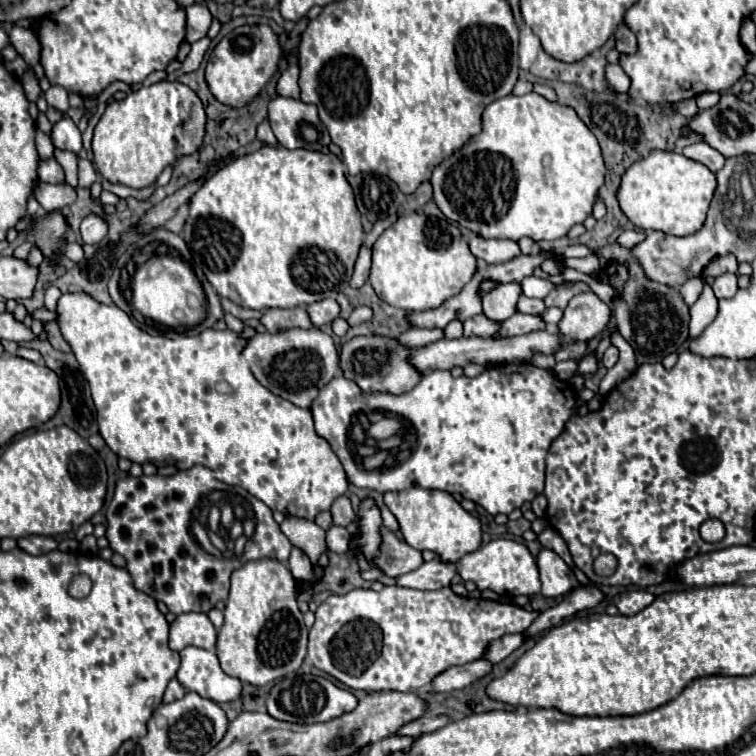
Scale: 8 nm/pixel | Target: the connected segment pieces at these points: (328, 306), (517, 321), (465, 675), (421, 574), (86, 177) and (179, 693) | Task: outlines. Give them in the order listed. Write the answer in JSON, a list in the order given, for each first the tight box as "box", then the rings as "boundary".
[{"box":[307,299,341,327],"boundary":[[[323,299],[323,301],[317,301],[317,303],[309,305],[307,311],[309,311],[309,317],[311,317],[313,325],[321,327],[325,323],[333,323],[339,317],[341,307],[335,299]]]},{"box":[499,313,545,337],"boundary":[[[513,313],[501,327],[499,335],[509,337],[509,335],[525,335],[531,331],[541,331],[545,329],[545,321],[541,315],[527,315],[527,313]]]},{"box":[431,659,491,691],"boundary":[[[477,659],[471,663],[465,663],[461,667],[449,667],[447,671],[439,673],[431,681],[431,691],[453,691],[453,689],[463,689],[477,681],[479,677],[487,675],[491,671],[491,663],[485,659]]]},{"box":[397,557,457,589],"boundary":[[[435,557],[433,561],[425,561],[415,571],[397,577],[397,585],[413,589],[441,589],[451,583],[455,573],[457,573],[455,563],[445,563],[443,559]]]},{"box":[79,159,97,187],"boundary":[[[79,159],[79,187],[91,187],[97,179],[95,167],[89,159]]]},{"box":[163,679,185,703],"boundary":[[[171,679],[167,685],[167,691],[163,695],[163,703],[171,703],[175,699],[181,699],[185,695],[185,689],[181,687],[181,683],[177,679]]]}]

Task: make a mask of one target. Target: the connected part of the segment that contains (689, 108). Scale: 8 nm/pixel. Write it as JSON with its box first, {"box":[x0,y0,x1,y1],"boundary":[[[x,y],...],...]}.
{"box":[673,99,699,119],"boundary":[[[689,99],[689,101],[681,101],[681,103],[673,105],[673,111],[685,115],[687,119],[693,119],[699,113],[699,107],[695,105],[695,99]]]}

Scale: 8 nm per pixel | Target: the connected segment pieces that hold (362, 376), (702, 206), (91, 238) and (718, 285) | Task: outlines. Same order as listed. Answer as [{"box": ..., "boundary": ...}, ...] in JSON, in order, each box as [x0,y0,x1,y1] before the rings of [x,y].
[{"box":[339,335,423,395],"boundary":[[[359,335],[343,343],[339,353],[339,367],[343,371],[343,377],[355,381],[365,393],[387,391],[393,395],[401,395],[413,389],[423,377],[423,373],[409,363],[409,355],[411,355],[411,349],[401,345],[393,337]]]},{"box":[617,151,715,235],"boundary":[[[653,151],[645,161],[637,161],[637,165],[625,171],[617,199],[629,221],[645,231],[657,229],[667,235],[693,235],[705,223],[715,187],[715,173],[705,165],[673,151]]]},{"box":[81,215,107,243],"boundary":[[[87,215],[81,223],[81,237],[85,243],[97,243],[107,233],[107,221],[99,215]]]},{"box":[713,273,739,299],"boundary":[[[723,273],[723,275],[719,275],[715,279],[715,283],[713,283],[715,297],[717,299],[729,299],[729,297],[733,297],[737,293],[737,289],[739,289],[737,287],[737,279],[739,279],[737,273]]]}]

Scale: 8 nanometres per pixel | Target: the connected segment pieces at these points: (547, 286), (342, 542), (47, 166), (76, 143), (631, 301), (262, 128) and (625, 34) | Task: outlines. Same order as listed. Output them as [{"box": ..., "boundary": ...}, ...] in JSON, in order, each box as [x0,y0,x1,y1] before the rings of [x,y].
[{"box":[521,275,555,299],"boundary":[[[531,275],[531,277],[525,277],[525,279],[521,281],[521,287],[523,287],[523,293],[525,293],[527,297],[543,299],[555,285],[553,285],[551,281],[547,281],[547,279],[541,279],[541,277]]]},{"box":[327,525,349,553],"boundary":[[[331,525],[327,529],[327,547],[329,547],[329,551],[333,551],[333,553],[347,553],[347,545],[349,545],[347,529]]]},{"box":[37,159,65,185],"boundary":[[[41,159],[37,173],[39,173],[39,181],[43,181],[43,183],[51,183],[51,185],[65,183],[65,173],[55,159],[45,159],[45,161]]]},{"box":[51,113,83,153],"boundary":[[[63,113],[63,117],[57,123],[53,123],[53,127],[51,127],[51,143],[57,149],[67,149],[67,151],[79,153],[83,149],[81,141],[81,131],[73,123],[73,119],[67,113]]]},{"box":[599,243,689,363],"boundary":[[[609,243],[601,247],[599,257],[605,257],[609,261],[621,261],[629,265],[631,277],[625,283],[625,289],[619,297],[619,303],[615,307],[615,319],[619,333],[625,341],[635,349],[637,363],[661,363],[667,353],[679,353],[687,343],[687,323],[689,323],[689,307],[683,303],[677,289],[649,281],[645,273],[641,273],[641,267],[637,265],[637,259],[633,257],[631,249],[623,249],[615,243]]]},{"box":[256,120,277,145],"boundary":[[[266,120],[257,127],[256,137],[259,141],[268,145],[277,144],[277,139],[271,129],[270,123]]]},{"box":[615,23,637,53],"boundary":[[[621,23],[615,31],[615,49],[621,51],[621,53],[635,53],[635,49],[637,49],[637,39],[627,29],[625,23]]]}]

